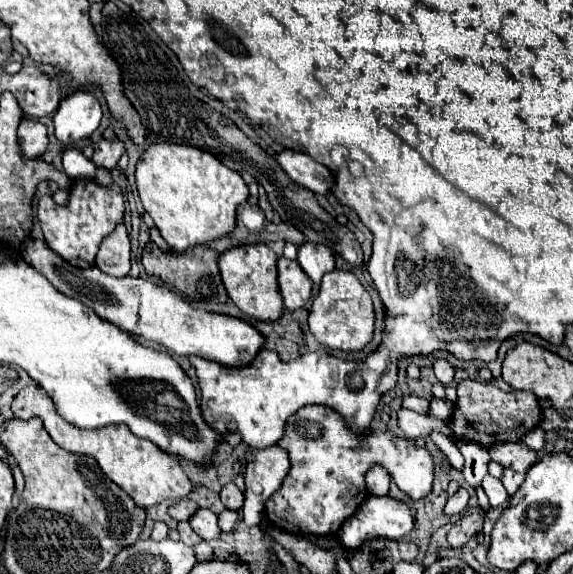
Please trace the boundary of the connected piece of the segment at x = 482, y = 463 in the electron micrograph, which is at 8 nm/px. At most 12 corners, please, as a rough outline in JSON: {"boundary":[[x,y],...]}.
{"boundary":[[457,441],[465,457],[463,475],[469,485],[481,485],[487,475],[487,447]]}

